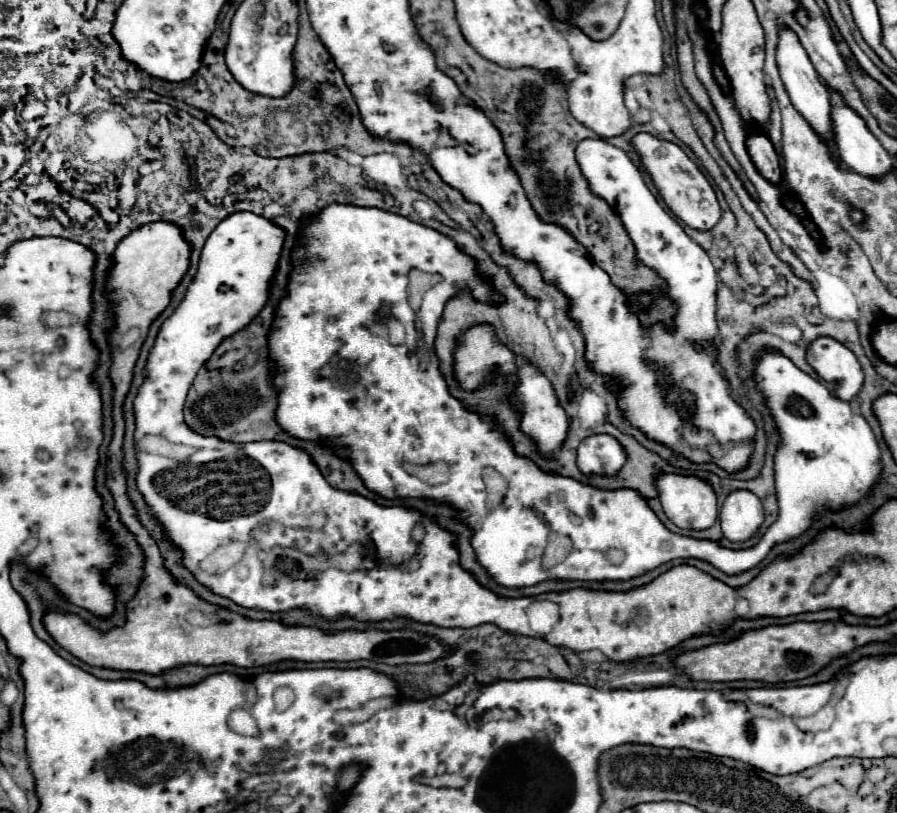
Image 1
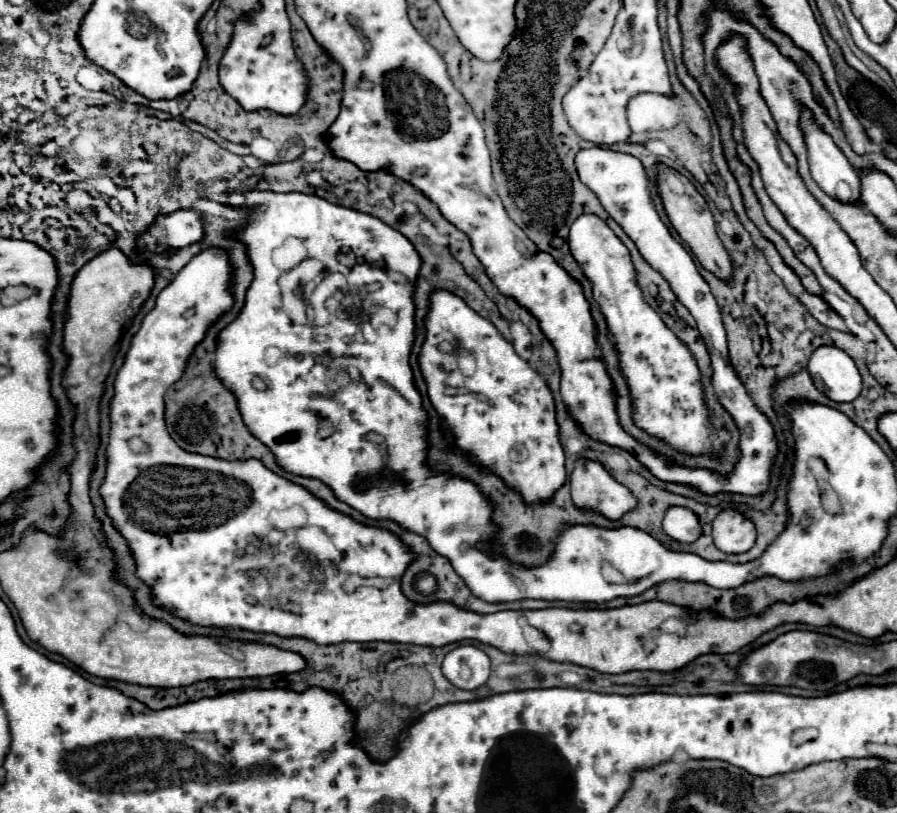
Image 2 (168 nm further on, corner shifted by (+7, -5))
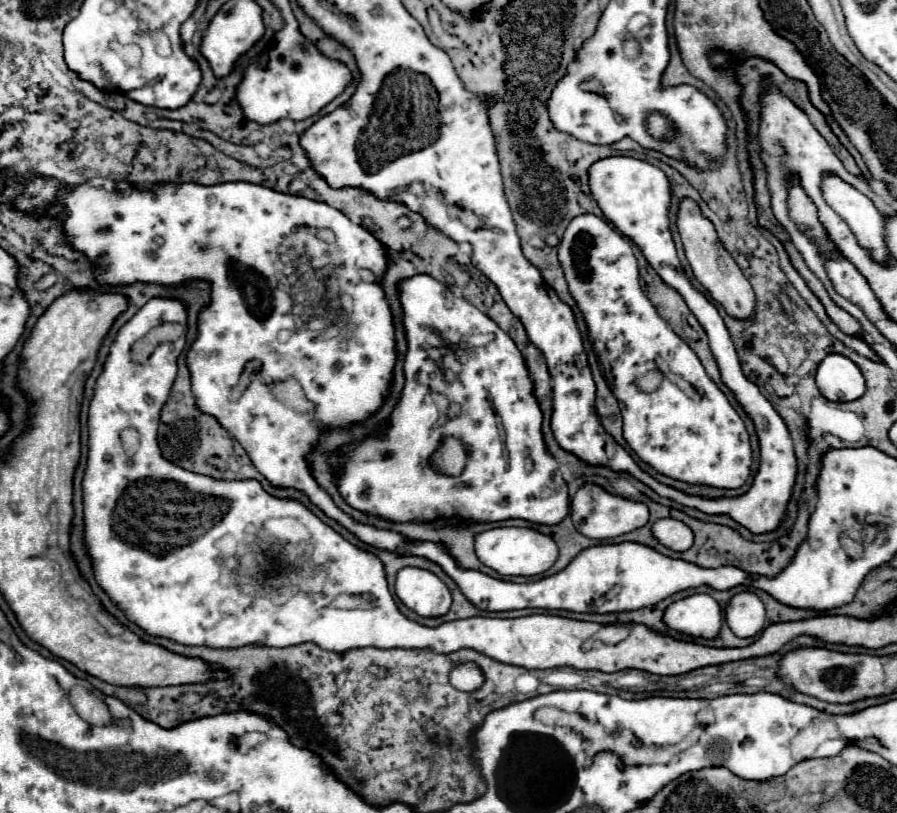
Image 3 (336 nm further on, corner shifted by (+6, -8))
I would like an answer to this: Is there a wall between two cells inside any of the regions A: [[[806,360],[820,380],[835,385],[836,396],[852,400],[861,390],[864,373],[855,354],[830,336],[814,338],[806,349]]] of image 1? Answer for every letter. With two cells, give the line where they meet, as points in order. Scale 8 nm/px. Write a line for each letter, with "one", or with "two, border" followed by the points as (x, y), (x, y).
A: one

